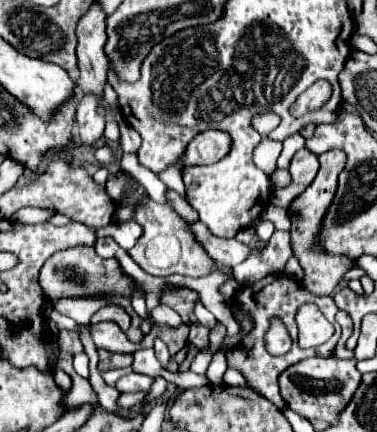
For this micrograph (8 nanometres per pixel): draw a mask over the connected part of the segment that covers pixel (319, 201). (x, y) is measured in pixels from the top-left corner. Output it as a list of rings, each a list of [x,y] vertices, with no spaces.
[[[329,150],[329,152],[321,154],[319,156],[319,162],[321,162],[319,174],[315,176],[311,186],[299,198],[293,200],[293,204],[287,210],[291,216],[293,254],[305,272],[305,278],[301,284],[307,290],[313,290],[313,294],[331,294],[335,290],[335,286],[341,282],[341,278],[345,276],[345,272],[349,272],[353,268],[353,260],[349,260],[347,256],[339,256],[339,254],[335,256],[335,254],[329,254],[319,248],[321,224],[323,224],[323,218],[325,218],[329,206],[333,204],[335,190],[337,190],[337,176],[345,168],[345,160],[347,160],[347,156],[343,150]]]

